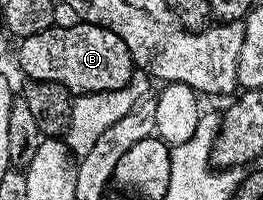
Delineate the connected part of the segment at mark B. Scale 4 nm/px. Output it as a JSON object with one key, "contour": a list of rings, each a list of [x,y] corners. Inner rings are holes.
{"contour":[[[81,21],[69,28],[53,25],[42,33],[34,33],[34,37],[19,40],[18,46],[16,59],[28,79],[54,81],[71,91],[73,96],[122,89],[134,74],[126,41],[122,41],[118,33],[93,23]]]}

